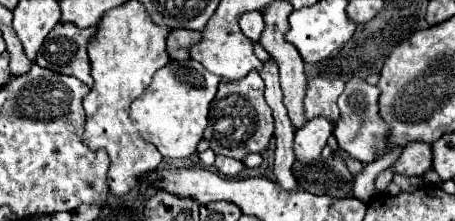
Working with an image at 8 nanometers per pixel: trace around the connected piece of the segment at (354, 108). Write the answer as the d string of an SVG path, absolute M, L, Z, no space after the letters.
M352 78L346 84L346 90L338 98L338 108L340 108L340 119L334 127L334 136L338 142L340 150L348 152L352 158L356 158L362 164L374 162L386 148L386 138L390 134L388 124L378 116L378 96L380 90L376 86L370 86L362 78Z

